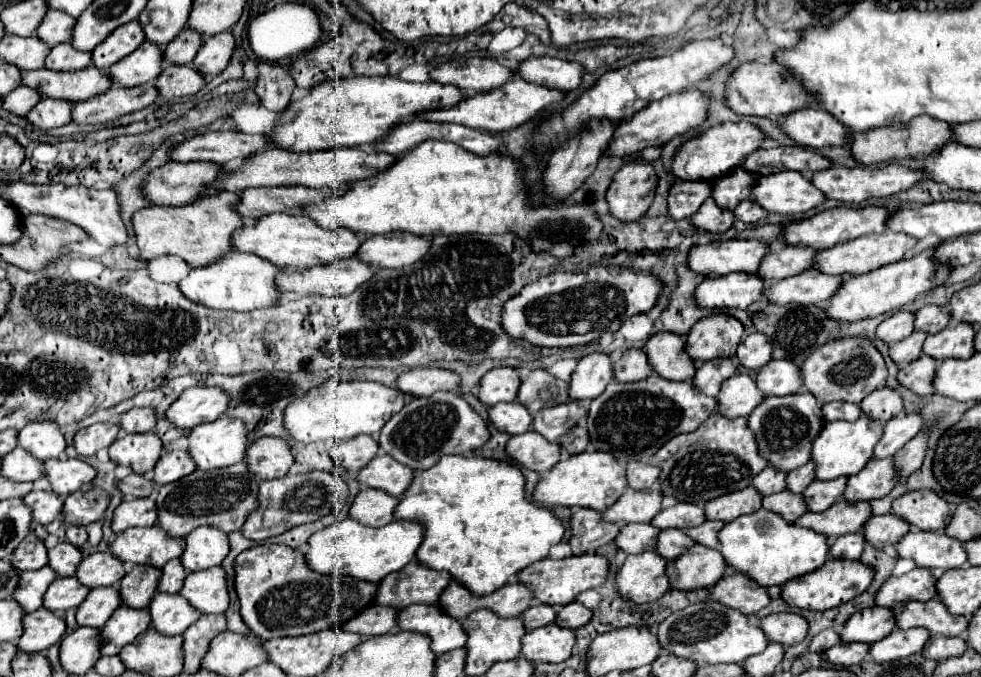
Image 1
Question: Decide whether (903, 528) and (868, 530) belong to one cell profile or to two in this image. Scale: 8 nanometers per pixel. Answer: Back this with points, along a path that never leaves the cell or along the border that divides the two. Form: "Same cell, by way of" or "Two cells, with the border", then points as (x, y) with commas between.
Same cell, by way of (885, 533)

